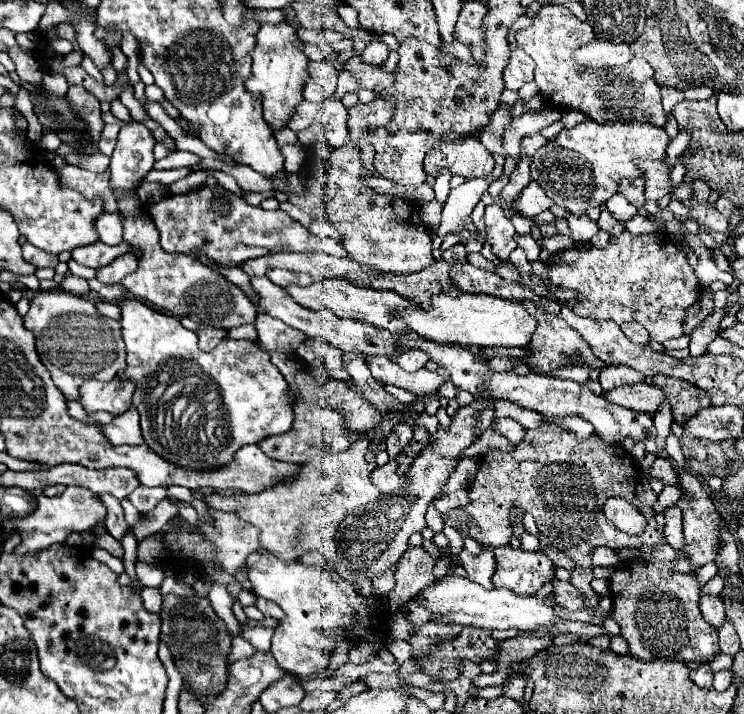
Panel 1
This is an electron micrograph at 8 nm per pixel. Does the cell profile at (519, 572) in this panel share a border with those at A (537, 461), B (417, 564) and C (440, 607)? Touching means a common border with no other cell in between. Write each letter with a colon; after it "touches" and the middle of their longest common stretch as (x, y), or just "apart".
A: touches (493, 544)
B: apart
C: touches (513, 592)

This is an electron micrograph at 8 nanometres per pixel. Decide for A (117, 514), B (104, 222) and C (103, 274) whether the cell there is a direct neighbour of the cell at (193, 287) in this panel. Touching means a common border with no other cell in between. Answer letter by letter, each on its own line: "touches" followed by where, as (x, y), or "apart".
A: apart
B: touches (122, 228)
C: touches (131, 272)

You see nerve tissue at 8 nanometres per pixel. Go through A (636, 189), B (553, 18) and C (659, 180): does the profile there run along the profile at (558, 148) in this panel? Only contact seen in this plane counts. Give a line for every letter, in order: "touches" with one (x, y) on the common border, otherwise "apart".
A: touches (627, 180)
B: touches (625, 122)
C: touches (644, 159)

